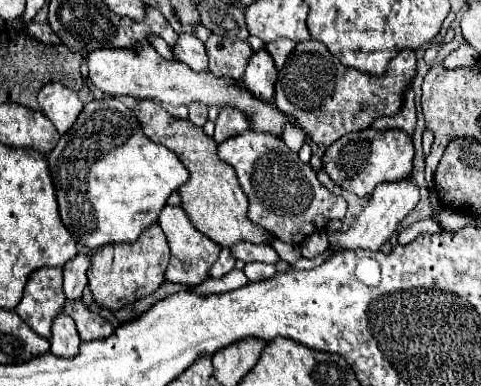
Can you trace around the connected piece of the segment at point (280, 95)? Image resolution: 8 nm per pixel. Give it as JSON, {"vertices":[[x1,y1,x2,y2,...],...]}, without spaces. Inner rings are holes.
{"vertices":[[318,40,298,42,284,68,278,72,278,80,274,84,274,104,284,114,294,116,312,142,330,146,348,132,368,128,376,118,394,116,400,112,406,84,416,74,414,50,404,52,406,54,400,52,390,60,382,76,370,76,342,66,340,60]]}

